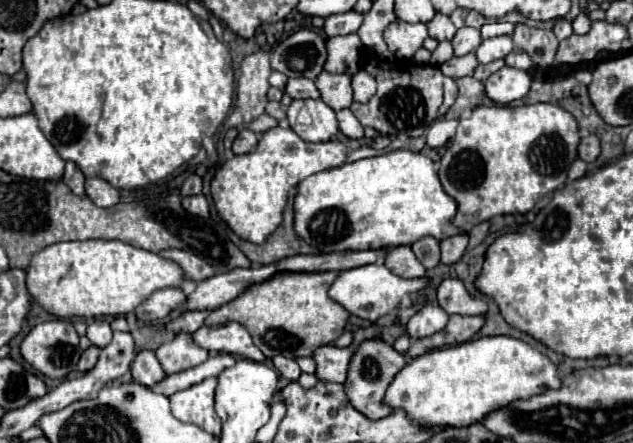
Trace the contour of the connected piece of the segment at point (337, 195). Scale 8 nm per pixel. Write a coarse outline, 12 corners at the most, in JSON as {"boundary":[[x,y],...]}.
{"boundary":[[406,149],[296,185],[318,253],[460,233],[432,159]]}

